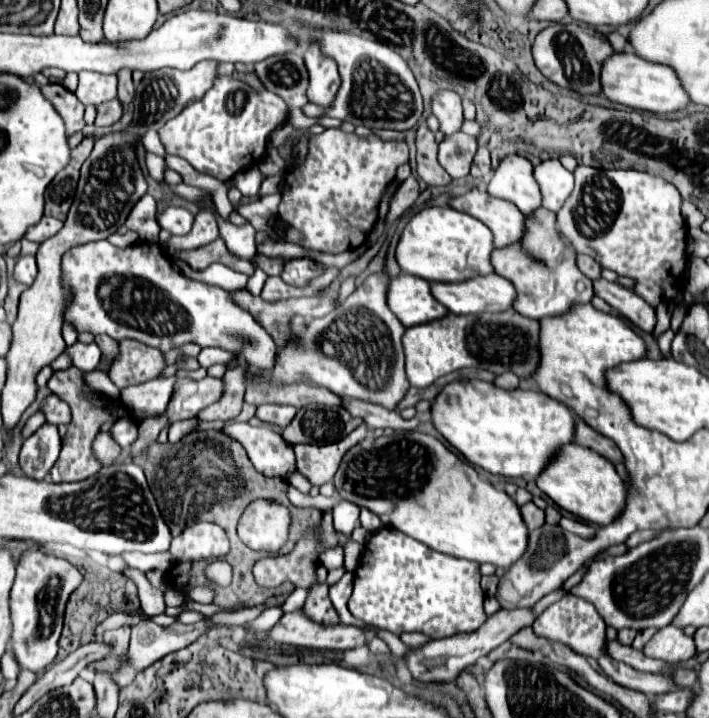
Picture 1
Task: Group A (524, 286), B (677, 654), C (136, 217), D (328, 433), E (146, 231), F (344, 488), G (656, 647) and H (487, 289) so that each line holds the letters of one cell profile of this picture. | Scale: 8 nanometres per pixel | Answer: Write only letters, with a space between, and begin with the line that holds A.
A
B G
C E
D
F
H

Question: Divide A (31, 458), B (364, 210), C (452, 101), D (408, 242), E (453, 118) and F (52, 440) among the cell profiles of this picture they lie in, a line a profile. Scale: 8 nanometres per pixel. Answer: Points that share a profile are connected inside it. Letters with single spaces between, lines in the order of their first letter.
A F
B
C E
D

